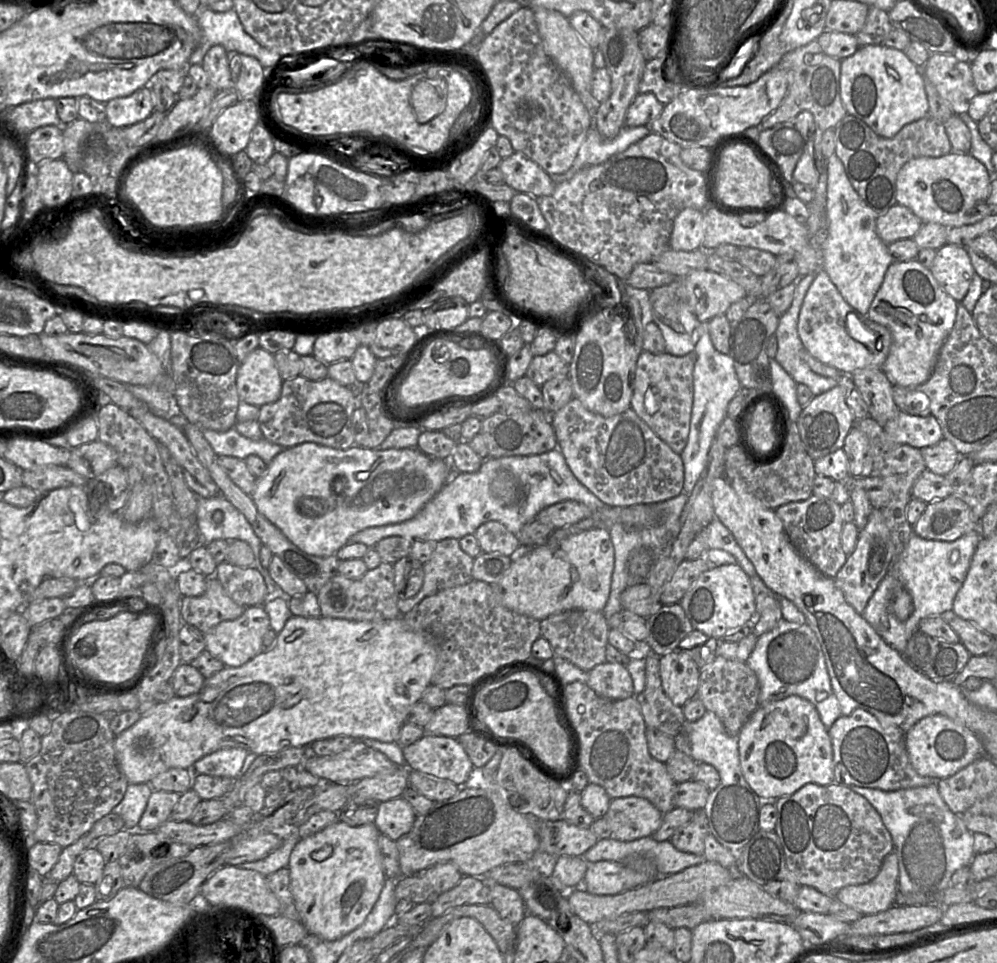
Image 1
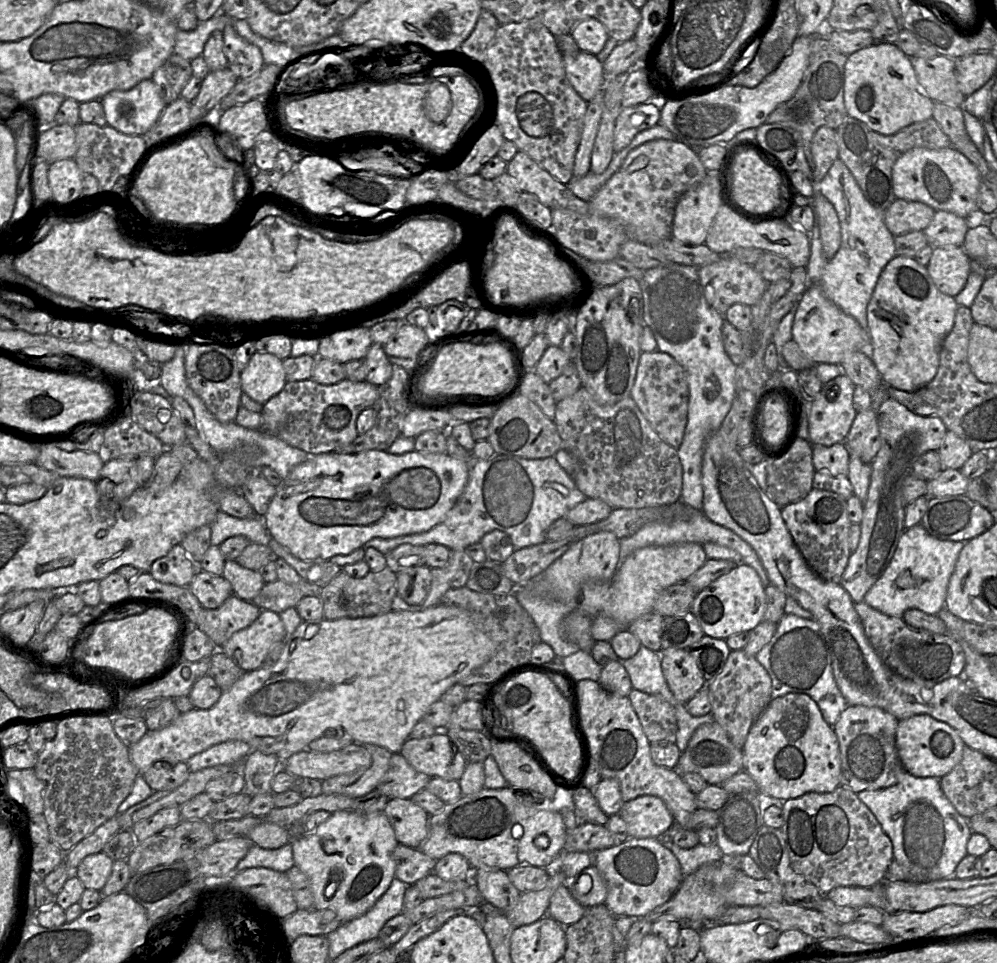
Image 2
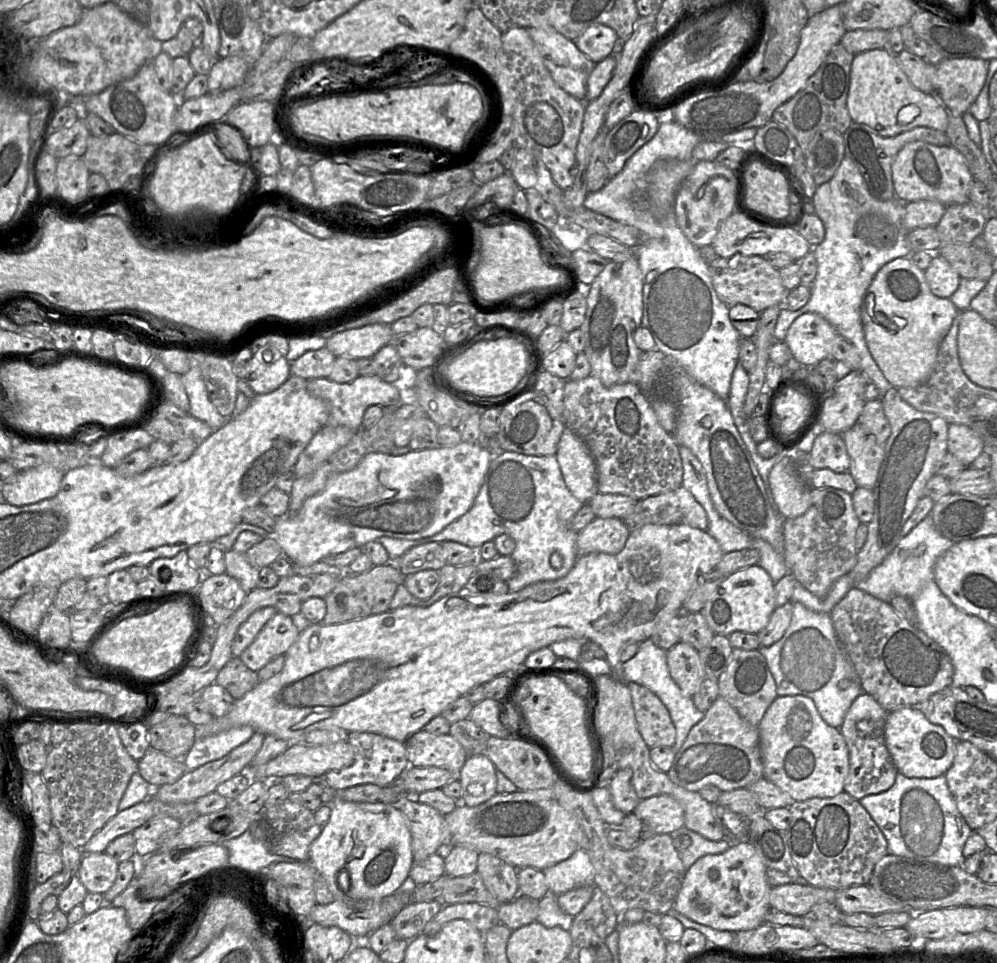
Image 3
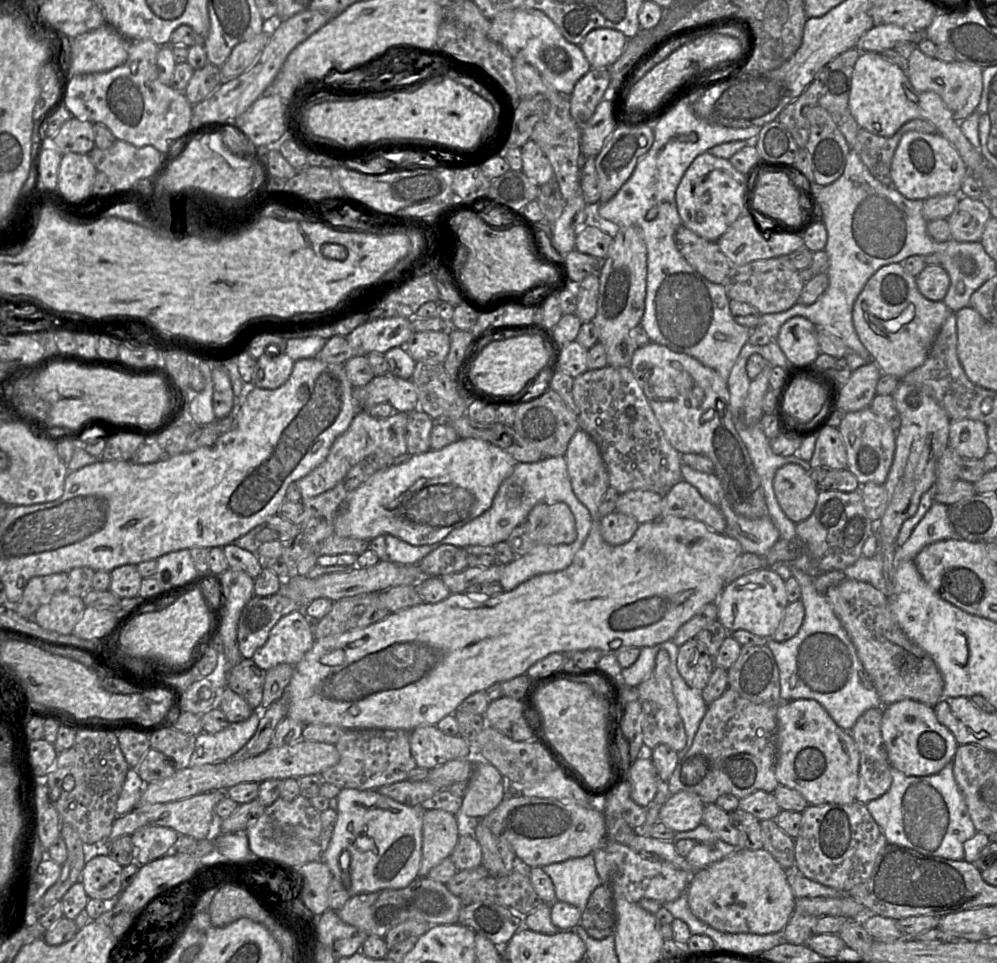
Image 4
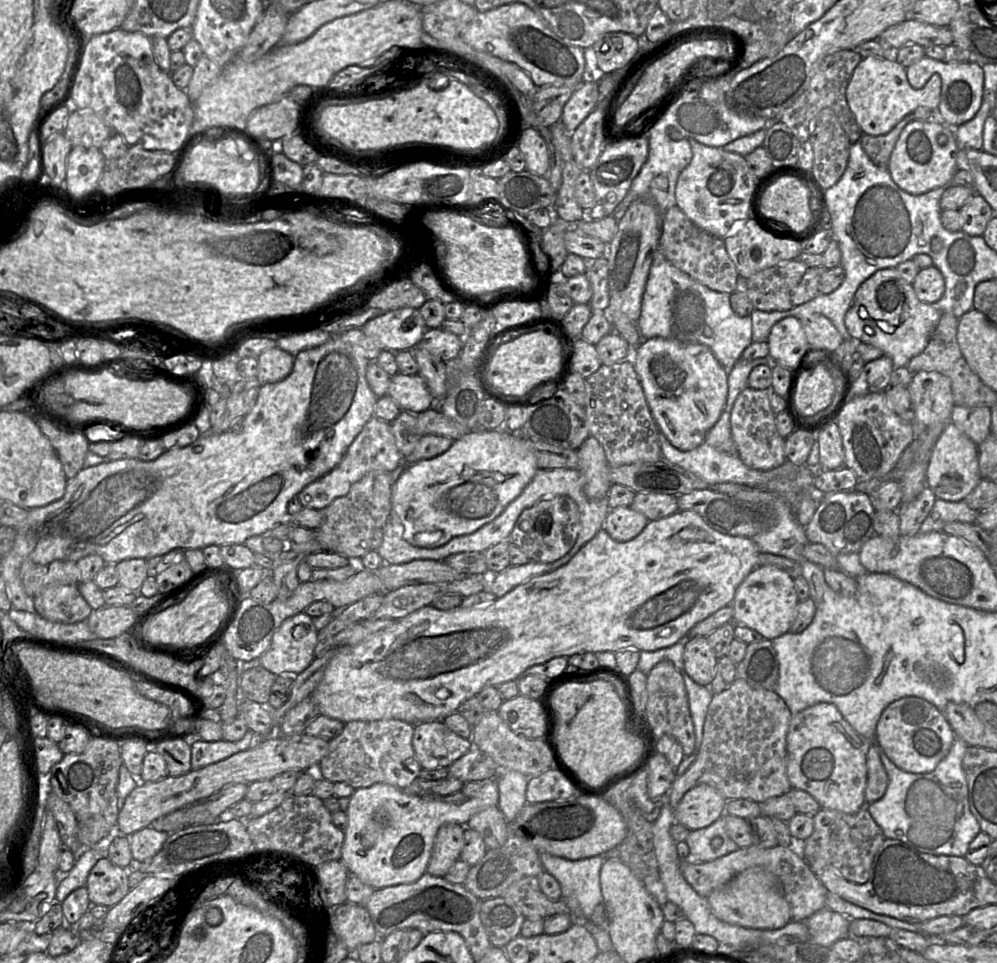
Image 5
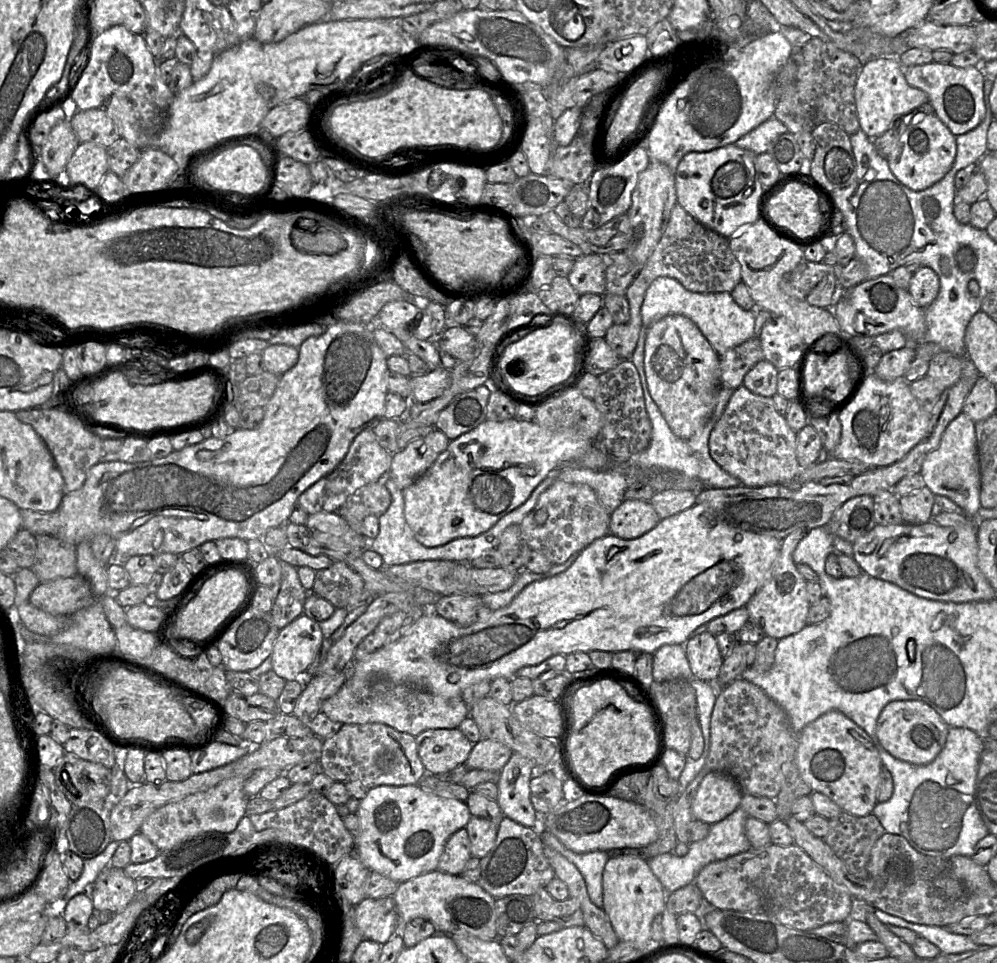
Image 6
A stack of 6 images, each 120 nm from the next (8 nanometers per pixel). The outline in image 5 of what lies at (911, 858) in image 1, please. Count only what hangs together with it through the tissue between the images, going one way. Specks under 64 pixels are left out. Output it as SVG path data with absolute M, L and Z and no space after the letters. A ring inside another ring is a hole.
M955 737L948 754L936 768L928 773L910 773L898 768L879 748L880 759L887 772L888 785L884 795L872 803L867 810L889 839L899 839L912 848L927 854L964 857L972 840L981 831L969 805L968 783L962 761L969 745Z

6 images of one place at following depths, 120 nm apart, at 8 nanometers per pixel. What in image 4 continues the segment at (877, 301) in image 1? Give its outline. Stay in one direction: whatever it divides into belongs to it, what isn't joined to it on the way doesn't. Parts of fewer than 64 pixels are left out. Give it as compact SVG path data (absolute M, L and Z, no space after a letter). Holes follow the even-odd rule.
M892 263L879 268L876 273L874 273L866 282L864 288L862 289L862 291L860 292L854 302L852 311L852 321L860 341L868 350L871 355L871 359L878 365L881 372L883 374L888 374L896 378L902 379L906 374L916 369L925 362L937 333L939 332L941 326L943 325L943 323L945 322L951 312L952 311L947 307L947 305L943 301L931 301L925 298L917 288L916 278L909 275L903 269L900 263Z

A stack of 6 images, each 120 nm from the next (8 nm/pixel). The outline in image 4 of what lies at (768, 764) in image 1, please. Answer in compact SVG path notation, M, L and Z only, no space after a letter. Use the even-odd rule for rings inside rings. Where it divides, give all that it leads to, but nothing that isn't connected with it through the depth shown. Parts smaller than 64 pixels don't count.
M814 699L782 702L777 710L775 775L780 785L801 793L809 805L850 804L856 797L860 755L851 734L841 729Z

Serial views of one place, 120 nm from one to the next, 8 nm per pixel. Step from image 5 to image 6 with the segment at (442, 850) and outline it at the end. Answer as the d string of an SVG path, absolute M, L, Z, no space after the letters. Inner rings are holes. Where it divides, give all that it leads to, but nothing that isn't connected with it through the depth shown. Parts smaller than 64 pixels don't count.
M462 828L447 840L437 870L454 876L461 875L471 857L469 836L466 829Z

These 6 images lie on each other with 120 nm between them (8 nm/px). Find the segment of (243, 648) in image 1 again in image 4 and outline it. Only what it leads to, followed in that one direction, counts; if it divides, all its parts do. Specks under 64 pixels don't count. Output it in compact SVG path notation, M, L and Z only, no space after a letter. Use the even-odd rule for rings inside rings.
M303 610L282 617L271 629L266 643L252 657L255 664L267 671L280 663L297 664L315 641Z

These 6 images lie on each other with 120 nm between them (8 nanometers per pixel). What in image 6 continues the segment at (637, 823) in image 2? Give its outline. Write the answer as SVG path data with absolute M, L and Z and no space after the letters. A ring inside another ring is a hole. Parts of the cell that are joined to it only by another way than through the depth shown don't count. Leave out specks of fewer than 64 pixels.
M710 772L700 782L692 799L693 817L708 824L720 822L740 807L743 794L732 776Z

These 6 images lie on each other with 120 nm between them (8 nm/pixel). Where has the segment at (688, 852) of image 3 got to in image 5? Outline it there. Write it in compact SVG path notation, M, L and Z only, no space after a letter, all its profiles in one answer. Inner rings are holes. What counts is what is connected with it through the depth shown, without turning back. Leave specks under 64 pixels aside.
M724 816L707 827L690 831L685 842L690 851L688 856L682 860L689 864L710 862L740 848L728 836ZM715 837L721 837L723 841L718 849L713 849L711 846L711 841Z

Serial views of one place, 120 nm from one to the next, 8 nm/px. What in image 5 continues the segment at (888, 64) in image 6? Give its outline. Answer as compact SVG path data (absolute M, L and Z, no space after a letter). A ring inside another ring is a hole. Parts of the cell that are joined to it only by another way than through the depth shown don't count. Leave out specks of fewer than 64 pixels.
M875 56L862 58L846 89L846 99L857 124L862 133L871 136L887 134L918 107L937 109L940 97L941 78L938 74L931 76L923 88L915 89L908 81L906 67L896 60Z

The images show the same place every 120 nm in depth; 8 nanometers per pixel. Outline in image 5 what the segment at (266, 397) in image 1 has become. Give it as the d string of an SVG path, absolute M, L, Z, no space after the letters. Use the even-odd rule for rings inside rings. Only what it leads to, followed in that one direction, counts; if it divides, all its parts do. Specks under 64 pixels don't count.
M278 347L263 351L257 359L256 377L261 385L285 379L291 373L294 364L294 357Z

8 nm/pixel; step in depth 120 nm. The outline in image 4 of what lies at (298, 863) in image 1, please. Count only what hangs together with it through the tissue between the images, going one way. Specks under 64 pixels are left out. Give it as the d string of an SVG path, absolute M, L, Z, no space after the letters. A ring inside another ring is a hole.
M353 788L341 789L337 799L337 820L332 829L332 836L328 847L323 856L323 861L312 861L312 862L324 862L329 870L331 871L333 877L341 882L341 877L348 876L349 878L349 889L347 889L350 895L357 895L361 893L371 893L381 889L401 889L408 886L418 877L418 870L422 857L422 825L423 825L423 814L425 809L421 805L409 806L400 803L388 796L379 793L375 789L359 790Z

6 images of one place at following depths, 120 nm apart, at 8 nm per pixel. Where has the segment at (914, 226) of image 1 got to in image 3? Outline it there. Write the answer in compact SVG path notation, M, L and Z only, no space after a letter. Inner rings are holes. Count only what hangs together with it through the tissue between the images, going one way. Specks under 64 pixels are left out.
M917 200L905 204L903 225L907 230L936 226L947 206L934 200Z

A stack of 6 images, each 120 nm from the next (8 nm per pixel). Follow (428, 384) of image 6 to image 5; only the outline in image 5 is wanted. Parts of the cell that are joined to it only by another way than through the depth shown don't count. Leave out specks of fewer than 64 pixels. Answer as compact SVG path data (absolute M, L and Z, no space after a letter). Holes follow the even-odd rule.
M397 373L390 378L387 395L390 396L402 411L419 414L435 405L423 378L416 375Z

